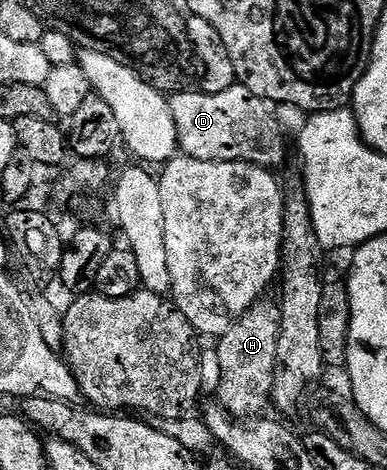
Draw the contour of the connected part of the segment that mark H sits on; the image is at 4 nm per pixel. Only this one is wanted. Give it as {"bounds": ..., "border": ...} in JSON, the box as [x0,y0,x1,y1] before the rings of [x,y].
{"bounds":[217,299,280,419],"border":[[[263,299],[257,301],[242,317],[236,318],[217,338],[218,345],[218,398],[217,404],[225,412],[239,419],[258,419],[267,408],[271,408],[272,383],[274,382],[274,368],[276,367],[276,343],[280,339],[280,307],[278,301]]]}

